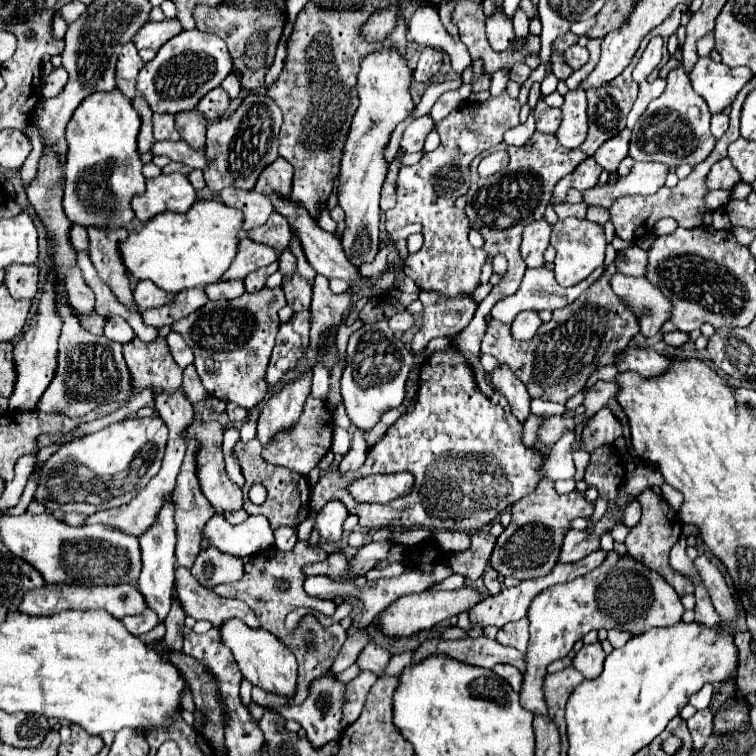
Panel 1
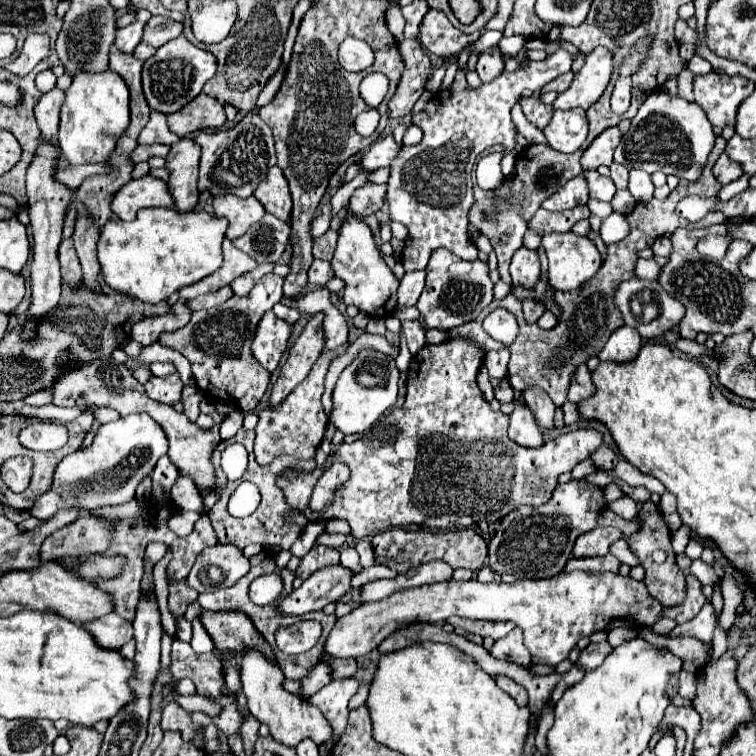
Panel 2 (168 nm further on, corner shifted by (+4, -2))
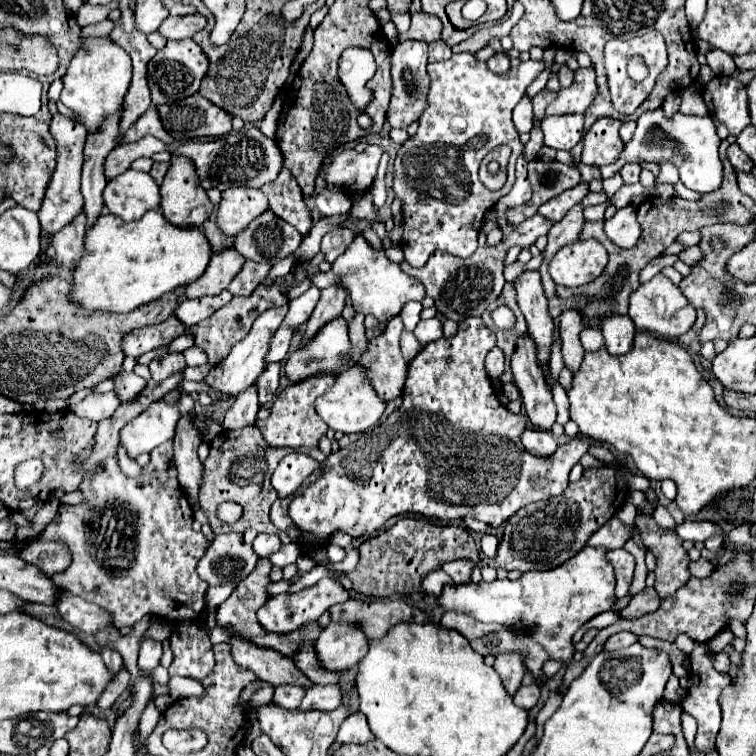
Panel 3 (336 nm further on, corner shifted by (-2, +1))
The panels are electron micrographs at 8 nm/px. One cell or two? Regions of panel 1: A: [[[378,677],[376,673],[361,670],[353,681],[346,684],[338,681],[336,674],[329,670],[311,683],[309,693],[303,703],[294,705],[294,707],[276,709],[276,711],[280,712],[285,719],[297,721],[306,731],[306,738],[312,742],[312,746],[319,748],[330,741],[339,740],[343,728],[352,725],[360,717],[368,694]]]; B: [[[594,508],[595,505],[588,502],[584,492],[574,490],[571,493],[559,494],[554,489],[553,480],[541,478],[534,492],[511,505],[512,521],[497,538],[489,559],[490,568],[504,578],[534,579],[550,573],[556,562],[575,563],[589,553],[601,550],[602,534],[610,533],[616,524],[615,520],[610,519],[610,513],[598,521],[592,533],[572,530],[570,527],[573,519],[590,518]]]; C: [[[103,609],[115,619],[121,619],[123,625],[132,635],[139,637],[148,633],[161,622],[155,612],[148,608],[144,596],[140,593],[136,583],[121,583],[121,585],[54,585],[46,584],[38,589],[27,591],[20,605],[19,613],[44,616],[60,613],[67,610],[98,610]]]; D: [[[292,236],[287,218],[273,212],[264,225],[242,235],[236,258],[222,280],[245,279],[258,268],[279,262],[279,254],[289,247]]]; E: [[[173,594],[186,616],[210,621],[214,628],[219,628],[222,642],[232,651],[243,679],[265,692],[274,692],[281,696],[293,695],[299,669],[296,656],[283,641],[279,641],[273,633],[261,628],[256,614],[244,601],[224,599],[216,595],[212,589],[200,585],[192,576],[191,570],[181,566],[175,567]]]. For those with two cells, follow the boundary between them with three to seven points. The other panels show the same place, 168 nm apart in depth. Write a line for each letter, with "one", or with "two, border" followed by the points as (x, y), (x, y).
A: two, border (347, 684), (344, 690), (344, 703), (340, 722), (343, 727)
B: two, border (571, 528), (563, 536), (562, 544), (559, 548), (558, 561)
C: two, border (147, 608), (135, 615), (125, 616), (121, 620)
D: two, border (245, 233), (253, 240), (268, 244), (278, 254)
E: two, border (218, 627), (230, 618), (236, 617), (250, 626), (260, 628)

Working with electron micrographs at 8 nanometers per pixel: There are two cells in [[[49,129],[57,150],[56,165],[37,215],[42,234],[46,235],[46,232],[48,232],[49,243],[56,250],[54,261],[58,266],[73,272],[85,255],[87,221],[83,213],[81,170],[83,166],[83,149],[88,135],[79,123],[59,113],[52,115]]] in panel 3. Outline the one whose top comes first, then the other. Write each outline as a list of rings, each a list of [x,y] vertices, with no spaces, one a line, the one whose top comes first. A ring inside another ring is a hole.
[[[59,113],[52,115],[49,129],[57,150],[56,165],[37,215],[42,234],[46,235],[46,232],[48,232],[47,236],[51,238],[54,233],[68,226],[71,220],[77,219],[77,216],[83,213],[81,170],[83,166],[83,149],[88,135],[79,123]]]
[[[81,213],[49,238],[49,243],[56,250],[54,261],[67,271],[75,271],[85,255],[86,222],[84,213]]]

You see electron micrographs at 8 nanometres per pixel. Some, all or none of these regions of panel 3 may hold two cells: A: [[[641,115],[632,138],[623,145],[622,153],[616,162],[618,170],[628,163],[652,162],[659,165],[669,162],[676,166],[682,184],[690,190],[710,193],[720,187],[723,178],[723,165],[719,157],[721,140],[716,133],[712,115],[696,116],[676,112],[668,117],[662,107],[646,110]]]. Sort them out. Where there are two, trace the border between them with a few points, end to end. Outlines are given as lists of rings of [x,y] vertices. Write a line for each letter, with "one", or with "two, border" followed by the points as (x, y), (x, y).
A: one

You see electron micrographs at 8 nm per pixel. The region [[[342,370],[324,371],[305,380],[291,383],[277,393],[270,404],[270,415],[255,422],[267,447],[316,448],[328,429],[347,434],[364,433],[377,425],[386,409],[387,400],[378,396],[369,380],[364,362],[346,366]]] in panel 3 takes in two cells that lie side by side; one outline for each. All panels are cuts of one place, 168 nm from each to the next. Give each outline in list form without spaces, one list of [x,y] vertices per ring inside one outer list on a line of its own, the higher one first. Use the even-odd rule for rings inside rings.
[[[360,361],[355,365],[346,366],[340,370],[337,382],[328,389],[323,396],[316,399],[316,408],[322,420],[328,424],[332,430],[347,434],[364,433],[369,431],[371,427],[377,425],[379,418],[386,409],[387,400],[378,396],[376,389],[369,380],[368,370],[365,368],[364,362]]]
[[[340,370],[324,371],[320,374],[314,374],[305,380],[291,383],[284,390],[277,393],[277,397],[270,404],[270,415],[266,419],[257,419],[255,422],[259,432],[261,432],[263,440],[266,441],[267,447],[271,448],[295,448],[300,450],[301,447],[316,448],[329,427],[316,408],[316,399],[330,389],[337,382]]]

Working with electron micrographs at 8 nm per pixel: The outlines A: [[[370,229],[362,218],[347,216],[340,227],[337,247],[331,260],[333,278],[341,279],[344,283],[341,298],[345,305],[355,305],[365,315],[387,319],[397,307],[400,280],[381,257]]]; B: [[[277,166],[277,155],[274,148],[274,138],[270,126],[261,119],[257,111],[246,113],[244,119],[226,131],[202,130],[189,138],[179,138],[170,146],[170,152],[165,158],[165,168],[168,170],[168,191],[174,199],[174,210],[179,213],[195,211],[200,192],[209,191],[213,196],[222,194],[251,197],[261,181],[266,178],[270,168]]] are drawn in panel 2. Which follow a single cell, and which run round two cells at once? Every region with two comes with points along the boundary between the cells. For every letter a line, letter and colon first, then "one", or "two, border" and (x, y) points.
A: one
B: two, border (192, 137), (199, 146), (200, 152), (196, 184), (199, 192)

